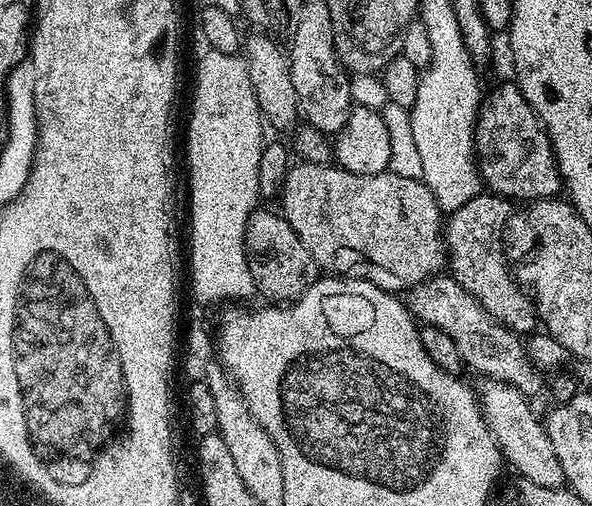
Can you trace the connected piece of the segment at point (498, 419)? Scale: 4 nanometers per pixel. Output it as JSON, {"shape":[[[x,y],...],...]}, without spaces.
{"shape":[[[484,379],[483,385],[478,385],[477,392],[479,397],[479,406],[483,409],[483,417],[497,442],[497,446],[503,452],[503,459],[508,465],[511,464],[520,473],[522,479],[533,482],[537,486],[549,486],[550,488],[564,487],[565,481],[561,462],[557,462],[557,454],[553,450],[553,442],[549,438],[546,427],[535,417],[535,412],[531,409],[532,401],[524,396],[519,389],[512,384],[503,384],[500,380]]]}

